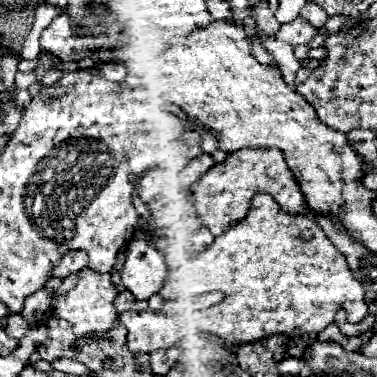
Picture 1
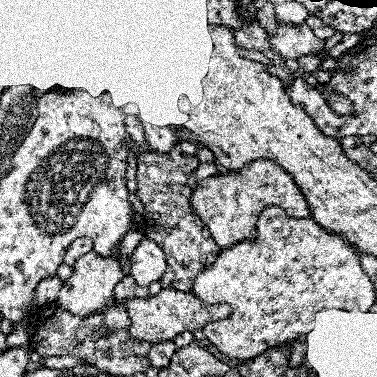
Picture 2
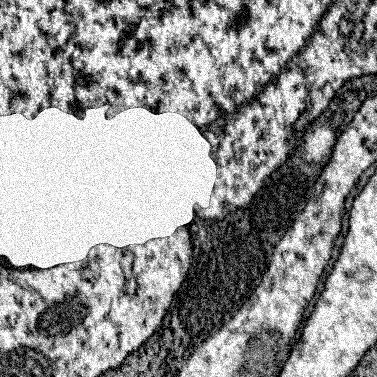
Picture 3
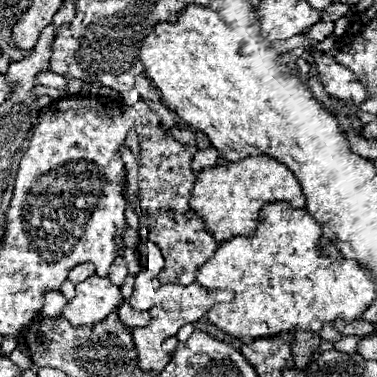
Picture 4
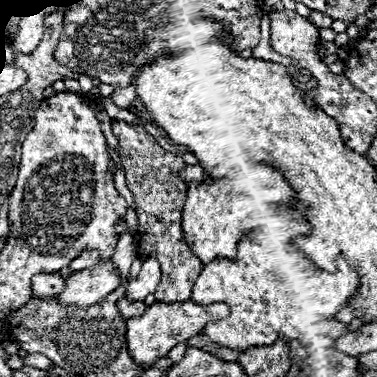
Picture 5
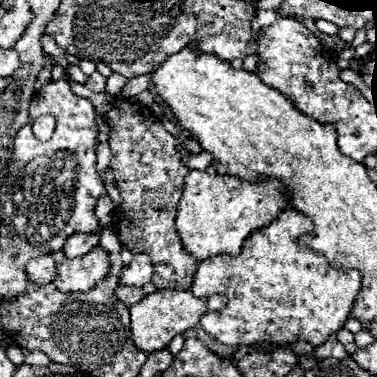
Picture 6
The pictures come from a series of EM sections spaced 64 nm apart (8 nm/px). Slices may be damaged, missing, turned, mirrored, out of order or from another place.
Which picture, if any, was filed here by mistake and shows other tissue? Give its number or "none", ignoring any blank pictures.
3

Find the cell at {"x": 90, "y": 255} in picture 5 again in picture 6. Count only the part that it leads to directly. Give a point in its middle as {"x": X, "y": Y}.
{"x": 78, "y": 245}

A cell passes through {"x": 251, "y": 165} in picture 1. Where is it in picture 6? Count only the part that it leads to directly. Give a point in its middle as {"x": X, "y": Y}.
{"x": 215, "y": 214}

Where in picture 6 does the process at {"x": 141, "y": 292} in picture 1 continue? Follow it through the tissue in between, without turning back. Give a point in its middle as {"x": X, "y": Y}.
{"x": 139, "y": 274}

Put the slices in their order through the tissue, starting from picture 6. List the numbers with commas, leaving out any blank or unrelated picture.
6, 5, 4, 2, 1

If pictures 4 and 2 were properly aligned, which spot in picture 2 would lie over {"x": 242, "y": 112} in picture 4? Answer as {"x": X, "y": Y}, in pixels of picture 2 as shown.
{"x": 239, "y": 124}

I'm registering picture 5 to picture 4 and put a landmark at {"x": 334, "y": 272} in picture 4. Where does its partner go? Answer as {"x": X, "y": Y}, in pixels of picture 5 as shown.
{"x": 323, "y": 275}

